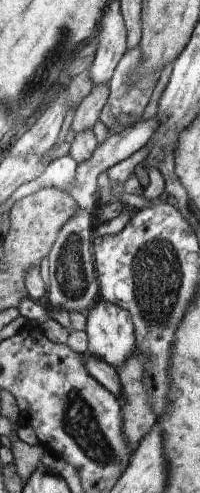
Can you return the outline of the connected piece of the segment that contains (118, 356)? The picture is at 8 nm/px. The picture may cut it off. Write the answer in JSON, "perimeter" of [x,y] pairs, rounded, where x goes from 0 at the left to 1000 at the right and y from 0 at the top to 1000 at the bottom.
{"perimeter":[[[500,604],[425,643],[440,714],[565,744],[625,736],[685,696],[660,635]]]}

